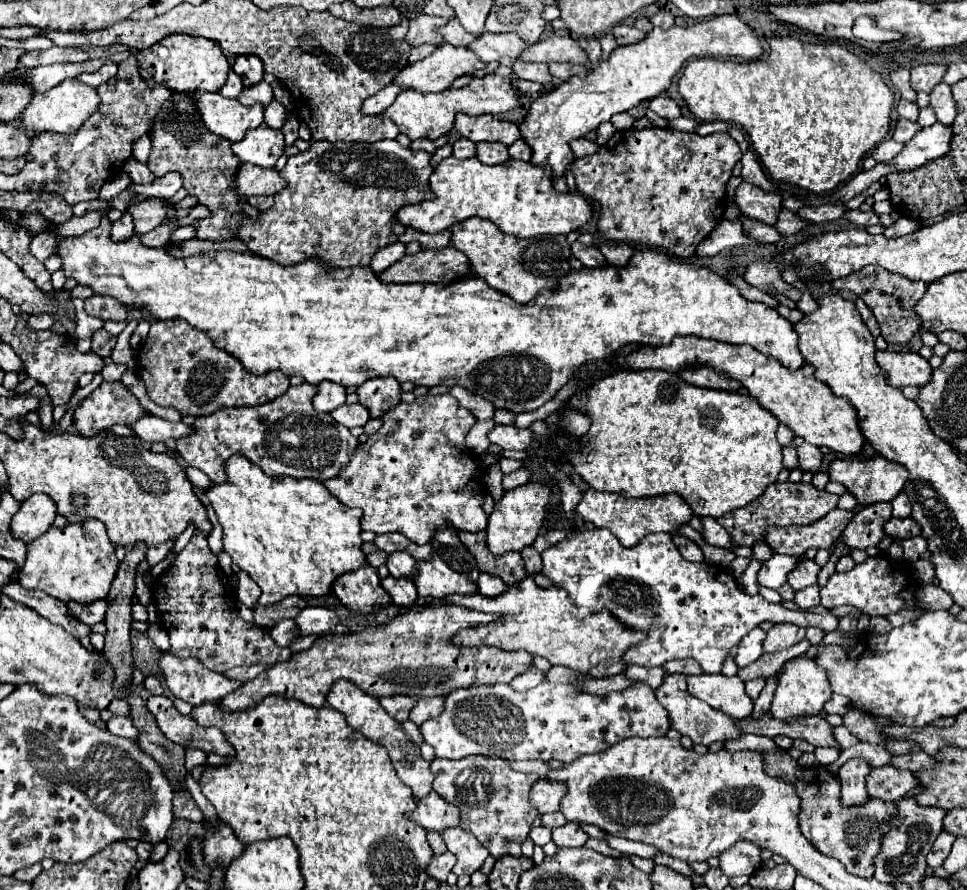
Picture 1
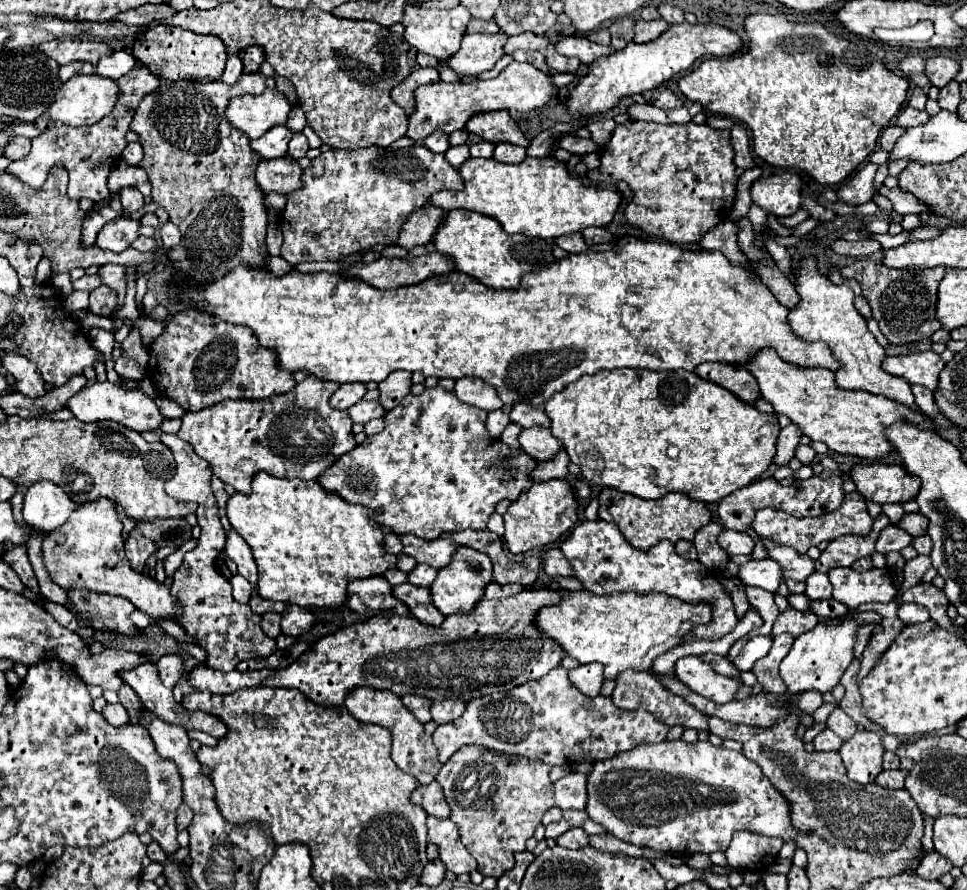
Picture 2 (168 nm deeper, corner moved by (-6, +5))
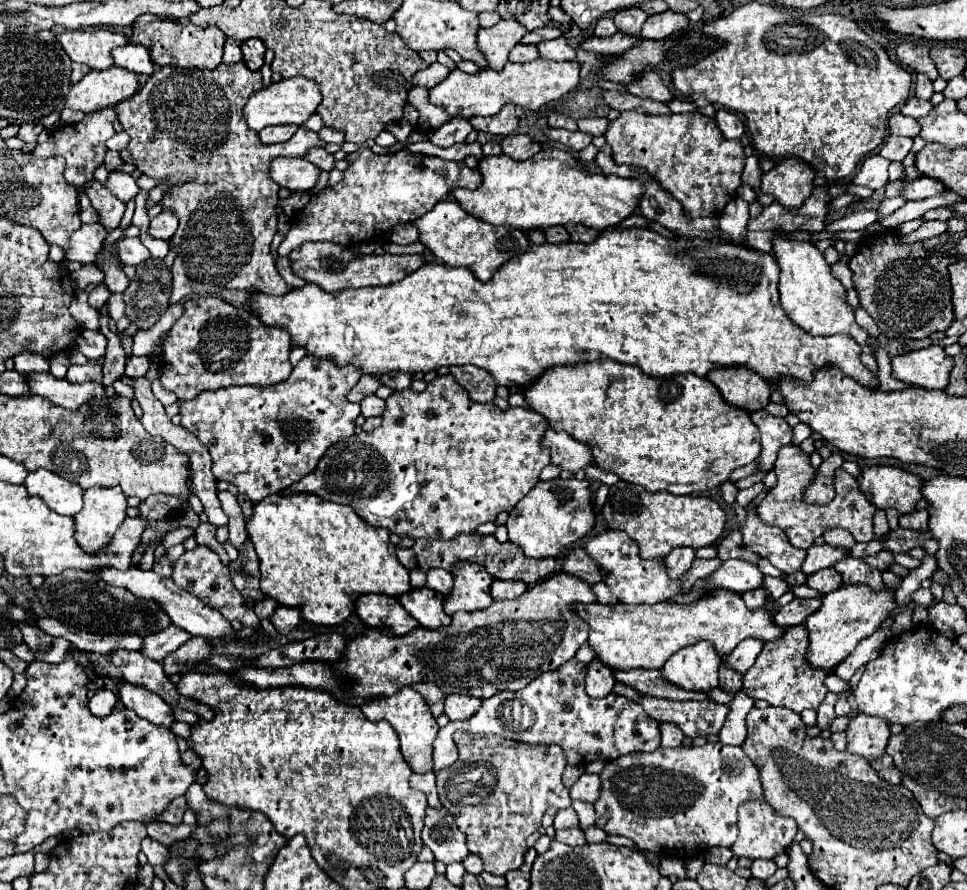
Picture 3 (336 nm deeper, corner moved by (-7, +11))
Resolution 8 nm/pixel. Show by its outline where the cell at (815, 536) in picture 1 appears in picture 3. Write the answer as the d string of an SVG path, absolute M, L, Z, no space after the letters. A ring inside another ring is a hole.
M797 445L781 447L773 471L777 475L777 485L757 505L757 513L765 523L783 529L793 547L809 549L817 537L821 537L827 529L835 529L835 527L849 531L855 537L855 541L861 543L873 539L873 517L877 509L871 503L867 503L867 497L859 491L857 479L851 477L845 469L835 471L835 479L833 479L835 499L825 505L803 503L803 491L807 489L807 481L813 479L813 467L809 463L809 455L801 451L801 447Z

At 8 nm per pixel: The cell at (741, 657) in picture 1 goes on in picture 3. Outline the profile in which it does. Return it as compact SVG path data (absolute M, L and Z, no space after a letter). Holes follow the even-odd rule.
M757 639L741 641L735 647L735 651L731 651L729 655L723 657L723 663L727 663L727 667L731 667L733 671L739 671L741 675L745 675L753 667L753 663L755 663L757 655L761 653L761 649L763 649L763 643L757 641Z

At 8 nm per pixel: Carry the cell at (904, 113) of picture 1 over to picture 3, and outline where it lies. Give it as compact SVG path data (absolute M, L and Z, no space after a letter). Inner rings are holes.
M919 73L919 75L917 75L917 83L915 83L915 95L929 101L933 93L935 93L935 91L933 91L933 85L931 85L929 77L923 75L923 73Z

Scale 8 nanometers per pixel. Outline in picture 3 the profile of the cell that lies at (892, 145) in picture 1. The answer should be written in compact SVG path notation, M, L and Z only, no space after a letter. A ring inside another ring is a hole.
M895 113L889 117L889 133L901 135L901 137L917 137L919 135L919 123L913 117L905 117L901 113Z

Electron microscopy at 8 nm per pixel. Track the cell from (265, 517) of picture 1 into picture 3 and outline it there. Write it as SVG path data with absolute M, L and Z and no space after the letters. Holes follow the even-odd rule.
M311 493L297 495L269 495L265 501L255 503L253 517L247 521L247 531L255 543L261 561L261 591L273 597L283 607L295 607L303 619L313 625L333 627L343 623L355 609L355 601L367 593L381 593L399 597L411 591L409 571L397 561L395 545L389 541L389 531L363 523L353 507L323 501Z

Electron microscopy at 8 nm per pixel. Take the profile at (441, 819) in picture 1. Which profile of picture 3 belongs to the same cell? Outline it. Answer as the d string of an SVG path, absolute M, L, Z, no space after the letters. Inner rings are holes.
M429 771L429 773L413 773L411 775L411 787L413 789L417 789L417 791L421 791L421 793L425 793L425 797L427 797L427 801L429 801L429 805L431 807L441 807L441 803L439 803L439 797L437 797L437 789L435 789L435 773L433 771Z

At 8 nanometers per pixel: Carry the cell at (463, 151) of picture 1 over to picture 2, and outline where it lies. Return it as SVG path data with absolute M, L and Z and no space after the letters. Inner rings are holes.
M480 141L480 143L472 143L470 145L470 155L472 157L492 157L494 145L488 141Z

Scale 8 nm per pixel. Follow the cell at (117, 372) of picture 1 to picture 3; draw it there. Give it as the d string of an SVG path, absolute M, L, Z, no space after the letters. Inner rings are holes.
M131 357L131 361L125 367L125 377L145 377L145 373L151 367L151 359L149 357Z

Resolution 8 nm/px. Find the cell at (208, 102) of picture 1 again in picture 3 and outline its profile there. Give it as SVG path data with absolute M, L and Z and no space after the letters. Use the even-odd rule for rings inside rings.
M291 77L291 79L281 79L279 83L271 83L263 91L257 91L255 95L251 95L243 113L245 113L247 125L253 131L261 131L263 127L269 127L269 125L287 125L287 123L303 125L303 121L307 121L315 113L319 103L321 103L321 91L313 79Z

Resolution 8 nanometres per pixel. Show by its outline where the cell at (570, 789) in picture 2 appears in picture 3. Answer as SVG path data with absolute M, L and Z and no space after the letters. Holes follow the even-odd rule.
M581 775L579 781L571 787L571 799L581 799L587 803L595 803L601 793L601 777L599 775Z

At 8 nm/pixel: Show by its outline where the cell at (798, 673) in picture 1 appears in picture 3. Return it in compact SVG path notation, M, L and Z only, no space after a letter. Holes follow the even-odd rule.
M847 585L823 597L823 605L819 607L819 611L815 611L807 619L809 665L831 671L857 647L861 639L869 637L875 629L881 627L881 623L889 617L893 607L895 607L895 595L893 589L889 587L885 587L883 591L871 591L869 587L863 585Z

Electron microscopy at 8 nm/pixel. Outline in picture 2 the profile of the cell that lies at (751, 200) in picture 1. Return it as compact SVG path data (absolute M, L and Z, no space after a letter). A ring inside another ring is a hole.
M782 171L782 173L768 175L768 177L760 177L752 183L750 197L766 213L774 213L776 217L794 215L800 207L800 175L796 171Z

